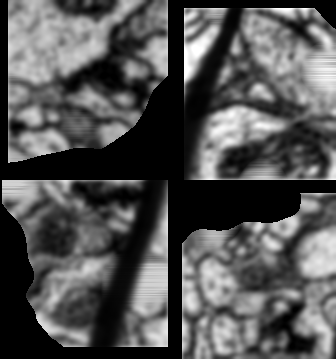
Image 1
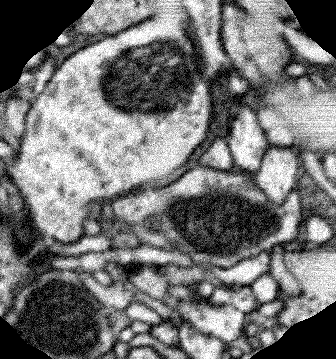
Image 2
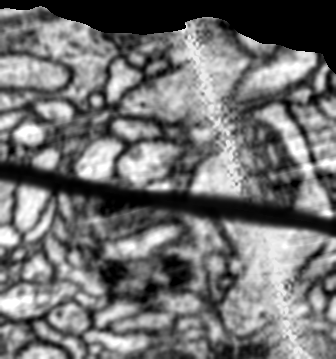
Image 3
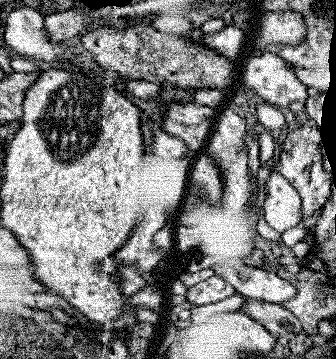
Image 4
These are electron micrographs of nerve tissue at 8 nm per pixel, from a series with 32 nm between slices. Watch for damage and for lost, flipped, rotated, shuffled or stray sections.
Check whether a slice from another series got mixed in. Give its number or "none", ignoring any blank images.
none

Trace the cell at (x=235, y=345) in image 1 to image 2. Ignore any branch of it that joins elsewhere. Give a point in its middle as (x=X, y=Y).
(x=165, y=333)

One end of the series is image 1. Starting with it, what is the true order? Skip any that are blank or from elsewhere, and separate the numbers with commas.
1, 4, 3, 2

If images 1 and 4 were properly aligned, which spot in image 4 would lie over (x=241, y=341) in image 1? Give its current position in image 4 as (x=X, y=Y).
(x=195, y=285)

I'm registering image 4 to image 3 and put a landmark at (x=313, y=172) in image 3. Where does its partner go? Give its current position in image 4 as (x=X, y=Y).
(x=24, y=124)

